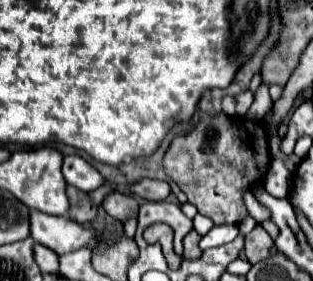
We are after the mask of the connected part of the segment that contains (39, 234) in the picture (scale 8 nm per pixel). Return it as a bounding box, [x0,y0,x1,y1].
[30,209,98,255]

